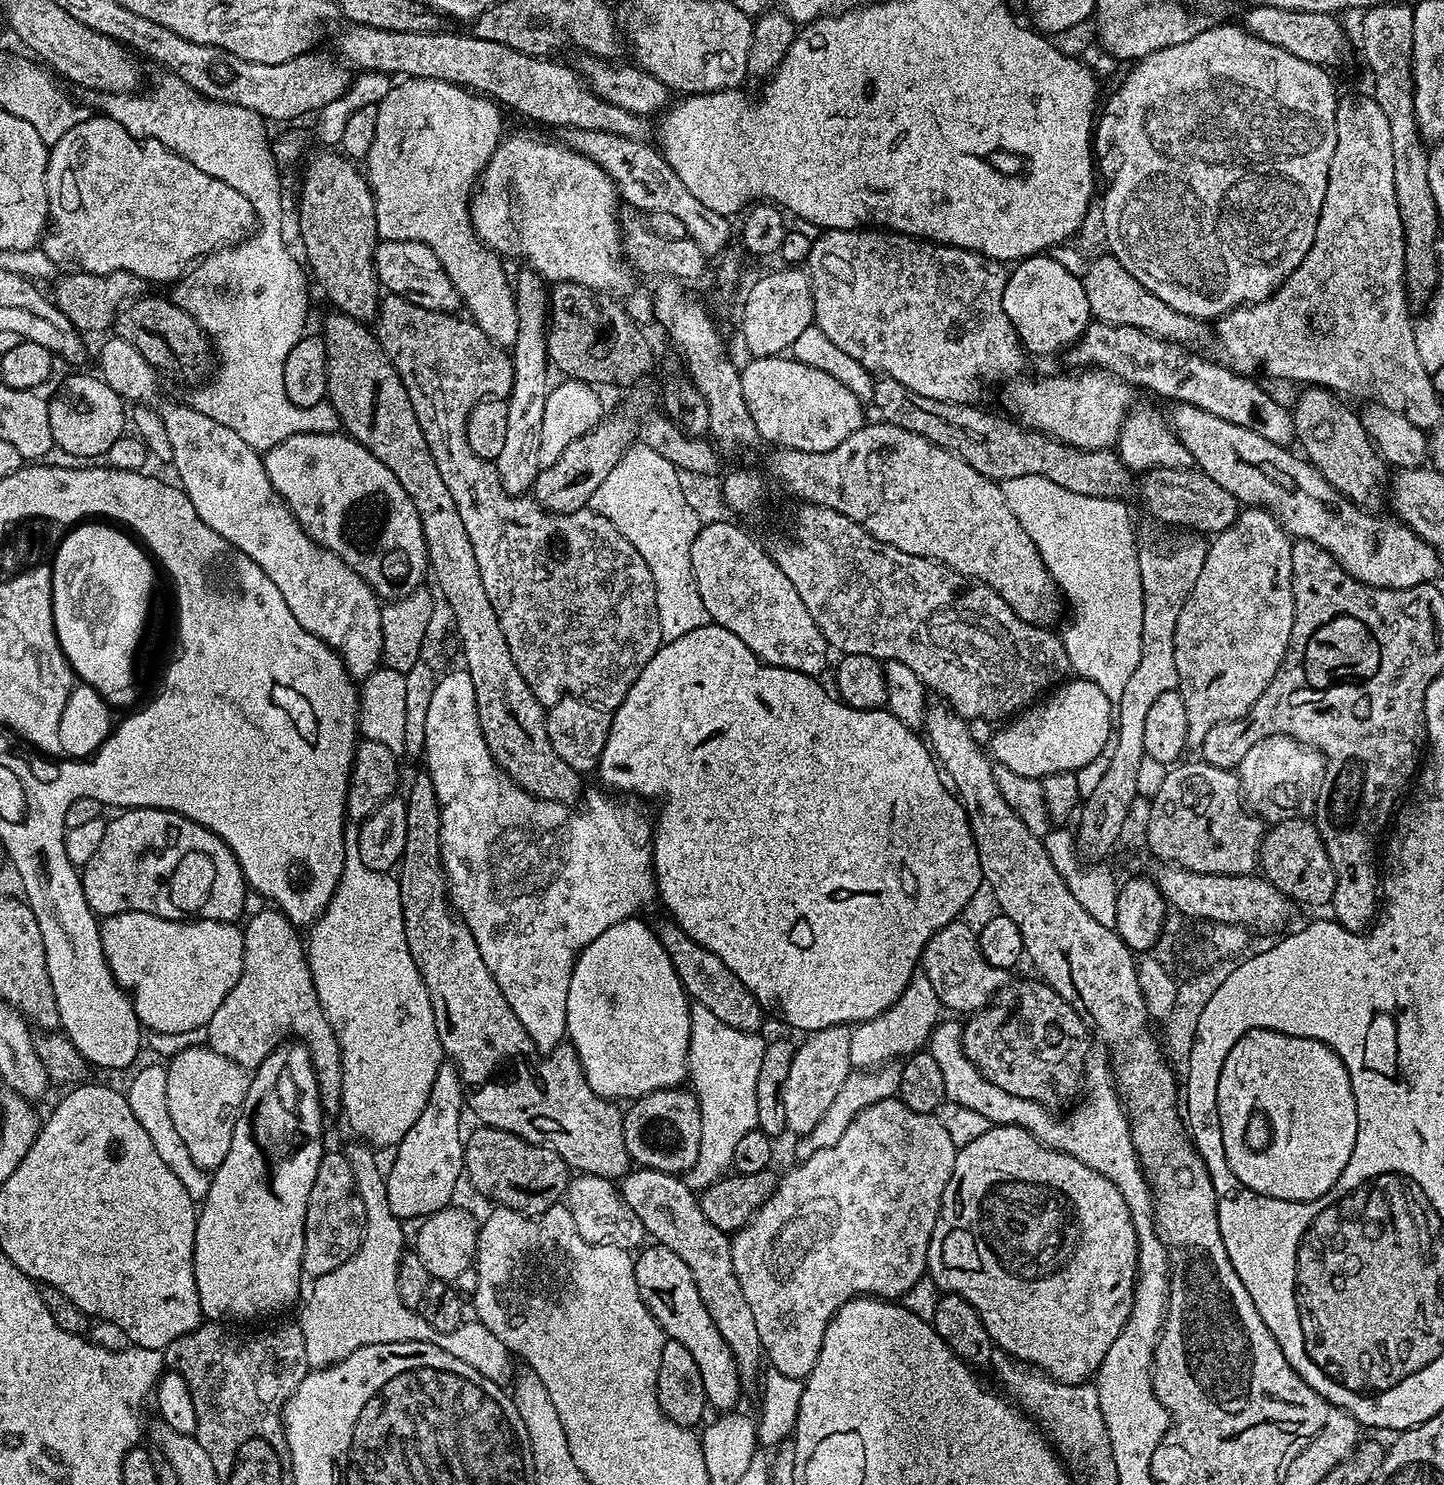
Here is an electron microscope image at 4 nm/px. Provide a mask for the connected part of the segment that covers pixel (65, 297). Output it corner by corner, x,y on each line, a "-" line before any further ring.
73,271
71,274
61,275
55,281
56,289
50,292
56,308
70,318
70,322
81,334
88,332
104,332
115,325
116,313
120,311
125,301
131,302
146,292
146,281
138,278
133,272
111,272
99,276
93,272

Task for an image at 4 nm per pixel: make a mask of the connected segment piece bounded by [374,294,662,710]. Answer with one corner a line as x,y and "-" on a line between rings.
388,294
380,301
374,331
410,394
426,446
430,446
438,474
442,474
442,482
446,482
446,490
450,490
450,498
454,498
454,506
458,506
458,514
466,525
466,534
470,534
470,546
474,546
474,558
478,558
490,606
498,614
514,663
535,698
544,706
551,706
572,696
614,710
662,643
654,574
646,566
646,558
618,534
614,522
602,518
591,507
579,508
577,512
548,512
531,495
514,497
502,486
495,463
478,458
470,450
466,426
474,406
479,400
508,397
515,368
511,355
475,322
458,317
451,312
426,310
405,296

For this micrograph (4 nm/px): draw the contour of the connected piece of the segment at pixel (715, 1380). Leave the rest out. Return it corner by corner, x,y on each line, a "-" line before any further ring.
653,1243
651,1247
645,1247
639,1253
641,1256
637,1255
634,1260
638,1294
642,1294
642,1302
646,1302
650,1314
654,1314
654,1318
660,1323
665,1337
680,1340
682,1346
690,1350
694,1362
698,1362
709,1405
713,1409
720,1408
716,1410
739,1405
736,1403
739,1402
742,1391
740,1371
734,1362
734,1354
730,1354
730,1346
726,1346
726,1338
722,1338
718,1326
714,1326
714,1318
710,1318
710,1313
698,1294
698,1286
694,1286
694,1274
690,1274
686,1262
682,1262
682,1258
674,1254
674,1250
657,1243

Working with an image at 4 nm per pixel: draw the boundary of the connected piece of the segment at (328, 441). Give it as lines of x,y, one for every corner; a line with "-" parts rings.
339,431
319,432
318,434
294,434
293,436
288,436
278,446
274,446
270,451
263,453
263,458
264,469
274,486
274,490
288,505
296,521
304,527
304,533
314,543
321,544
323,548
330,550
338,558
342,558
342,562
349,564
375,590
381,601
396,601
407,596
409,592
417,591
423,585
420,583
423,582
424,576
426,580
426,573
429,571
428,547
422,534
422,522
418,518
418,510
414,510
414,502
410,502
410,494
406,494
406,490
402,490
402,482
398,482
398,478
394,478
390,466
378,462
378,458
374,458
374,454
370,454
370,450
366,450
351,436
341,434

